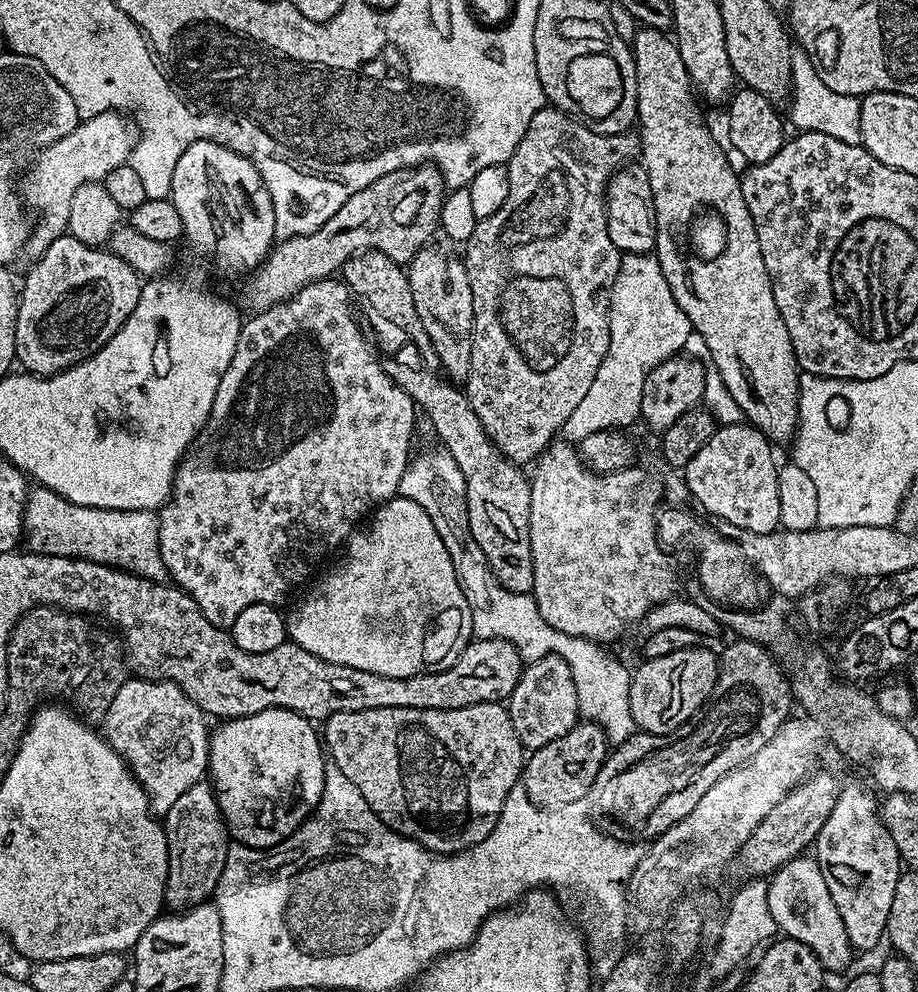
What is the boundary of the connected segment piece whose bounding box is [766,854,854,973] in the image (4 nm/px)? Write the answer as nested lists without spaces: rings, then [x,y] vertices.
[[[808,854],[794,857],[772,873],[767,884],[768,912],[773,915],[777,929],[787,939],[808,946],[829,973],[842,971],[851,962],[854,949],[850,938],[846,938],[842,916],[838,914],[838,906],[834,906],[834,898],[830,898],[830,890],[826,890],[826,878],[822,878],[815,859]]]

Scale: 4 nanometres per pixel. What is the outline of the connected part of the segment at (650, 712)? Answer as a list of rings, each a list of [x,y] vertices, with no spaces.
[[[683,648],[662,658],[645,659],[640,669],[632,672],[630,714],[641,732],[664,736],[682,726],[708,701],[720,673],[717,653],[708,648]]]

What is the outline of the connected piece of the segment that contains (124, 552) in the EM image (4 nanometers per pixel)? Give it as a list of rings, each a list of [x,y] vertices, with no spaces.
[[[36,486],[29,491],[24,505],[24,525],[24,542],[31,552],[108,564],[156,584],[169,581],[158,542],[159,519],[153,511],[102,510],[78,506],[48,488]]]

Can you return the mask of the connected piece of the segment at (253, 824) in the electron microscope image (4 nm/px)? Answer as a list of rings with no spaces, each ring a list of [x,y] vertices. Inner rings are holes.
[[[285,708],[262,710],[253,716],[224,720],[221,728],[208,738],[208,771],[210,783],[220,803],[231,835],[247,848],[273,848],[281,844],[294,830],[315,812],[324,789],[326,752],[313,721]]]

